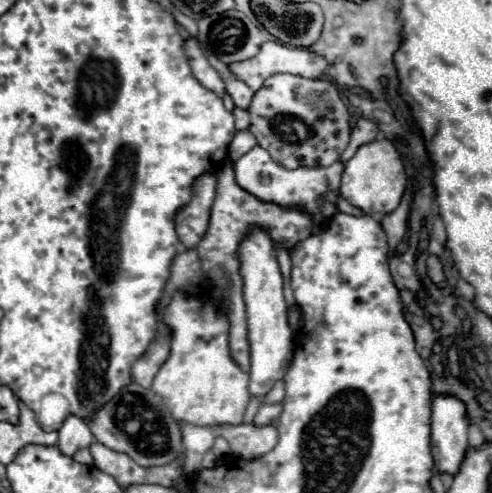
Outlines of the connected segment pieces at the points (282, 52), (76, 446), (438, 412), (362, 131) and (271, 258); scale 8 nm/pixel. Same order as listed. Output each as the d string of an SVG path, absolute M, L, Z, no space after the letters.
M266 42L254 58L230 66L230 70L240 76L240 80L244 80L254 92L272 74L288 72L302 78L320 78L324 68L324 58L316 56L312 50L284 48L278 42Z
M68 416L68 420L62 424L58 432L58 450L64 456L74 456L76 450L88 448L94 442L94 436L88 428L88 424L78 416Z
M436 396L432 402L432 458L434 468L454 476L468 450L468 414L454 396Z
M360 118L360 120L356 122L356 126L352 128L350 144L348 144L348 148L344 150L344 154L342 154L342 162L350 160L350 158L354 156L354 152L356 152L362 144L374 142L374 140L376 140L376 134L378 134L376 124L372 124L372 120L364 120L364 118Z
M254 228L240 244L240 274L244 280L244 300L248 314L248 342L250 342L250 394L264 398L272 386L284 378L294 350L296 336L288 326L288 306L282 294L282 274L276 262L276 248L268 232Z

